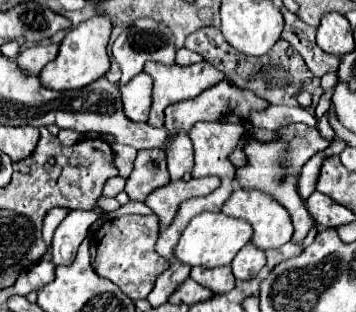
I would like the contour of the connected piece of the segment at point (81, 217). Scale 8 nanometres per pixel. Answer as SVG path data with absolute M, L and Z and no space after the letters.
M73 210L67 214L67 218L57 226L51 252L53 252L53 264L71 264L75 260L75 252L85 238L89 226L99 218L95 212L83 212Z

